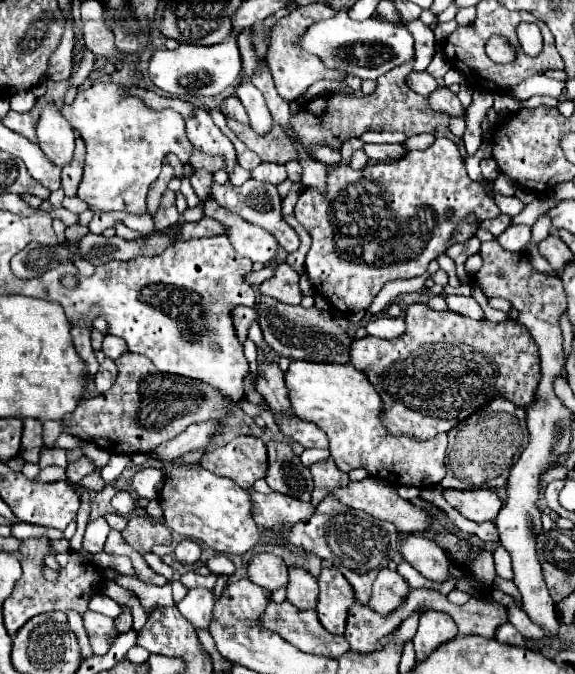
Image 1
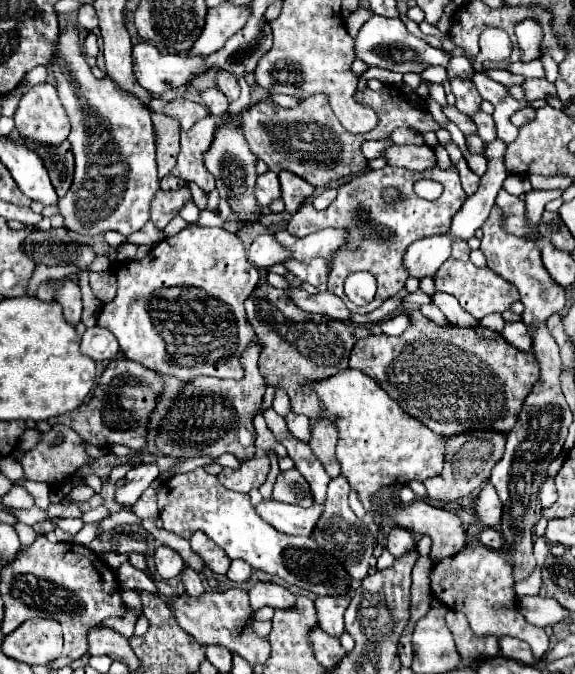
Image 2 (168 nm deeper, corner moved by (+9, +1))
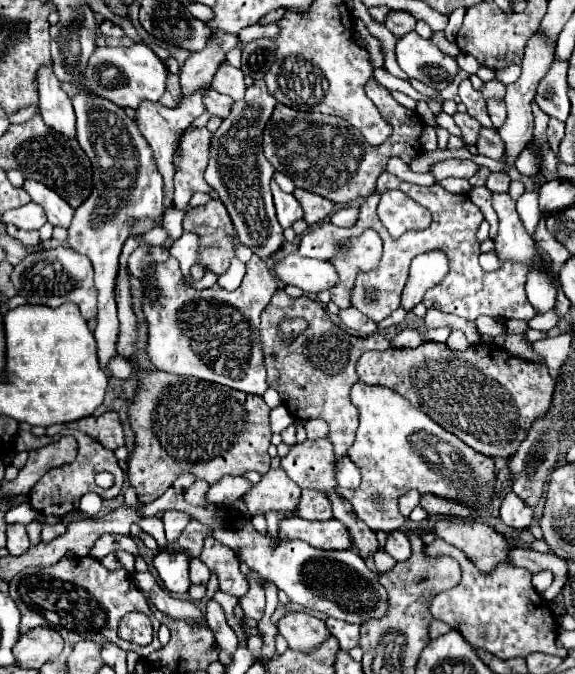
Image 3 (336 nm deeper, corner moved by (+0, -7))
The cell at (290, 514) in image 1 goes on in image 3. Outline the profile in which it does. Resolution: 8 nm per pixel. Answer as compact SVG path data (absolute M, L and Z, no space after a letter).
M288 516L278 524L280 538L298 538L322 550L346 550L352 546L350 534L338 520L304 520Z

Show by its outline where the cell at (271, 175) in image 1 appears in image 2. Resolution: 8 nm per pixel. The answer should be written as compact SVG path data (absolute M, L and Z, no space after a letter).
M267 172L263 176L257 178L257 188L255 188L255 196L259 200L261 206L269 208L273 200L281 198L281 186L279 186L279 178L275 172Z

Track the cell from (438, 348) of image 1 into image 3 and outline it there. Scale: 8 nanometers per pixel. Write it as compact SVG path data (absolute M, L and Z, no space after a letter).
M424 342L418 348L388 348L384 352L370 350L356 364L356 372L362 382L392 388L422 410L430 420L458 436L464 444L490 458L508 458L518 444L526 438L530 424L546 412L554 392L554 378L540 362L528 362L512 356L508 350L496 344L472 344L464 352L450 350L440 342Z

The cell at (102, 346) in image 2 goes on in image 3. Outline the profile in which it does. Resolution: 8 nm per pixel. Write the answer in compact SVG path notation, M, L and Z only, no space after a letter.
M116 354L116 356L108 362L108 370L110 370L112 376L116 376L116 378L128 378L130 372L132 372L130 362L126 362L126 358L120 356L120 354Z

